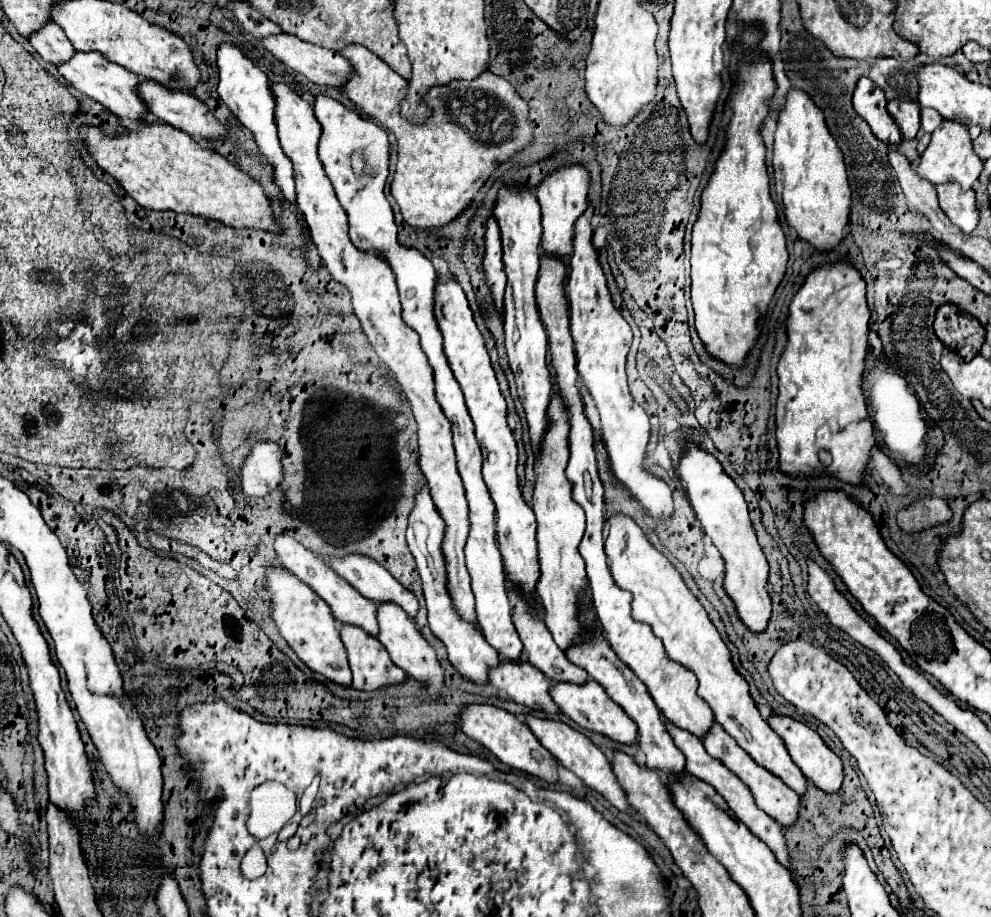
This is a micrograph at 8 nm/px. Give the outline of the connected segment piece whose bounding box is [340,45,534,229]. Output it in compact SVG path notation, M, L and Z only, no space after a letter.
M362 45L346 47L340 53L348 57L356 69L356 77L342 87L346 97L362 107L368 117L378 119L380 125L390 129L390 133L394 133L398 139L398 165L390 193L396 199L404 221L412 227L444 227L460 217L464 209L468 209L480 187L494 173L494 169L506 163L516 151L522 151L526 145L532 143L534 129L528 121L528 103L516 93L516 89L508 81L504 81L504 77L496 77L488 71L482 73L476 81L452 81L452 85L430 89L424 97L424 103L432 107L434 115L428 119L426 125L420 125L400 115L404 99L404 79L398 73L394 73L384 61L380 61L372 51L364 49Z

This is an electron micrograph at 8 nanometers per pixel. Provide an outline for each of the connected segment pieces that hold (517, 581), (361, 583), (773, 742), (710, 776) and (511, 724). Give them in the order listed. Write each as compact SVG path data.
M456 281L436 285L434 315L436 315L440 331L444 335L444 351L446 351L448 363L454 371L456 381L460 383L460 387L464 391L466 407L476 425L476 439L482 447L484 483L488 487L488 493L490 493L494 505L496 505L496 541L498 541L498 549L502 553L506 581L510 583L510 587L514 591L520 591L526 597L534 599L536 583L540 577L538 547L536 547L536 519L534 519L532 507L526 505L526 501L522 499L522 493L518 487L518 477L516 477L518 449L516 449L514 435L506 423L504 395L500 393L494 369L490 365L484 337L478 331L478 327L472 319L468 301L464 297L464 291Z
M348 555L348 557L330 557L330 567L346 579L356 591L360 591L366 599L376 603L396 603L400 605L408 617L416 617L418 613L418 599L412 591L402 587L396 579L384 571L382 565L376 565L370 557L364 555Z
M624 515L608 519L608 537L606 537L606 555L610 563L612 577L616 585L624 591L632 593L632 617L636 621L648 623L652 633L662 639L668 659L688 667L698 677L698 695L710 705L714 711L716 723L720 723L728 735L732 735L738 745L764 769L780 777L790 789L798 795L806 793L806 777L790 759L788 749L780 735L776 735L770 725L760 717L750 693L748 683L732 665L730 651L720 639L716 627L710 623L700 601L688 591L680 573L674 565L658 553L642 529Z
M666 723L666 727L668 727L672 739L676 741L676 745L680 747L680 751L686 755L686 771L688 771L690 775L694 775L696 779L706 781L708 785L712 785L712 787L716 789L716 793L724 797L724 801L728 803L728 807L732 809L732 813L734 813L760 841L764 841L764 843L772 849L772 853L774 853L774 857L778 859L778 863L784 865L786 869L790 869L790 871L792 871L792 879L796 879L796 871L792 869L792 863L790 863L790 857L788 857L788 847L786 847L786 839L784 839L782 827L780 827L776 821L772 821L772 817L768 817L768 815L756 805L756 801L752 801L752 793L748 793L748 787L746 787L732 771L724 769L724 765L720 765L720 761L716 761L714 757L710 757L698 737L692 737L692 733L688 733L688 731L676 729L676 725L668 725L668 723Z
M468 705L462 715L462 731L480 741L486 749L490 749L504 765L520 769L524 773L530 773L534 777L540 777L546 783L556 783L558 781L558 761L550 755L548 749L544 749L540 745L540 741L536 739L536 735L530 731L530 727L526 723L520 723L512 713L498 709L494 705Z

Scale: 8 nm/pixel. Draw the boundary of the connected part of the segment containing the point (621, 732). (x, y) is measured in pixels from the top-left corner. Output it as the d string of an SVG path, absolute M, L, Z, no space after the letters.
M590 679L584 685L554 685L550 689L550 693L552 693L552 699L560 705L562 713L568 715L582 729L588 729L588 731L594 731L594 733L602 733L608 739L624 743L624 745L638 743L638 727L636 727L636 723L624 713L624 709L620 705L616 705L608 697L608 693L600 687L600 683Z

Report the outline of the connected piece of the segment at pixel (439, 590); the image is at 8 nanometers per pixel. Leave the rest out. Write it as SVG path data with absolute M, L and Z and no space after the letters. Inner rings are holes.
M422 479L422 489L416 495L416 507L410 515L410 523L408 523L408 545L410 551L418 563L418 571L422 577L422 589L424 589L424 599L426 599L426 607L428 607L428 625L432 629L432 633L444 643L446 651L448 651L448 661L454 665L454 669L468 681L476 683L476 685L486 685L488 683L488 673L490 669L500 665L498 653L496 649L492 649L482 633L474 627L468 625L466 621L460 621L460 617L456 617L456 611L452 609L452 599L448 597L448 591L444 587L444 555L440 553L440 539L444 537L444 521L440 519L440 513L436 511L432 497L428 493L426 481Z

